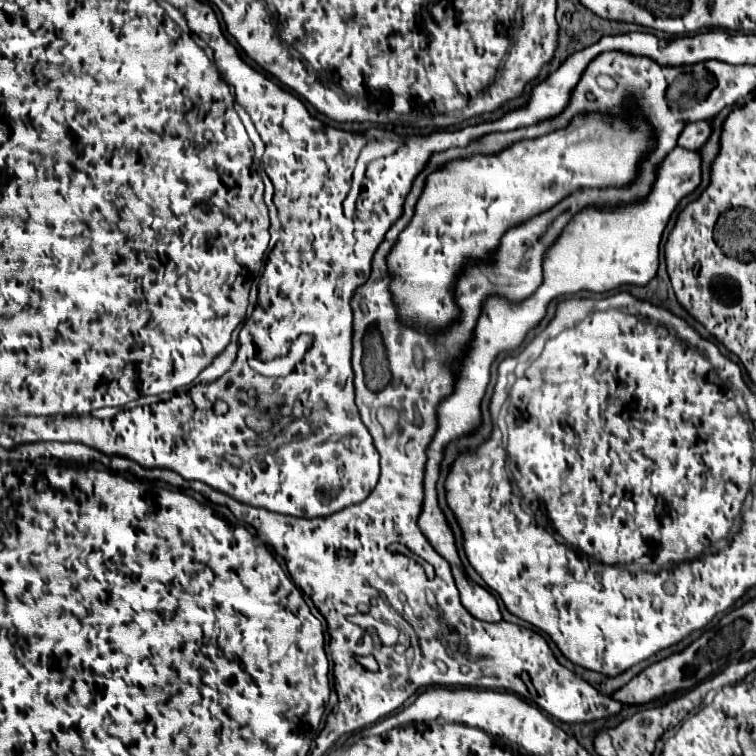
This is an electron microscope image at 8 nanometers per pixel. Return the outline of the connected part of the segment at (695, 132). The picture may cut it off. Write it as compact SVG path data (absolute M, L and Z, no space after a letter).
M699 120L699 122L689 122L685 130L679 136L679 146L687 150L699 150L711 136L711 122Z

